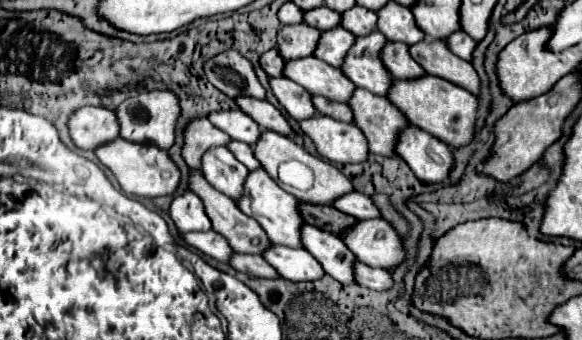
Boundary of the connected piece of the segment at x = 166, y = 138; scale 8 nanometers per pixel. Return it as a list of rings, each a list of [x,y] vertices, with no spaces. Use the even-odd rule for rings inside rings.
[[[142,92],[138,96],[124,100],[116,108],[116,118],[120,124],[120,136],[124,140],[154,144],[160,150],[168,150],[174,144],[174,124],[178,120],[178,114],[180,114],[178,98],[174,98],[172,92]]]

